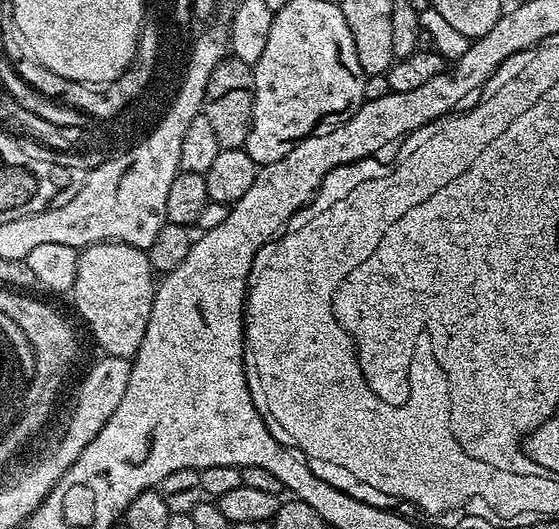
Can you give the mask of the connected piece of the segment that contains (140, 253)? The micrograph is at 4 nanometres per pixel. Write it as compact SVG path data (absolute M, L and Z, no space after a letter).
M95 243L79 252L76 283L70 292L104 355L131 360L146 337L157 284L147 250L125 243Z

